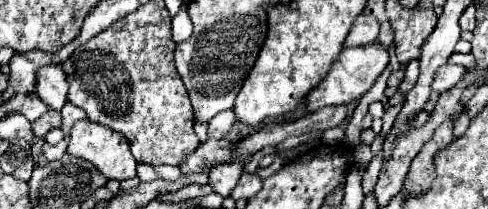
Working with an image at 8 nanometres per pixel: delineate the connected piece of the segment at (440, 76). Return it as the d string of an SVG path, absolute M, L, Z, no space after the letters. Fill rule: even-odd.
M443 64L443 68L439 68L439 72L435 72L435 80L433 80L433 92L445 92L451 86L457 84L457 80L461 80L461 76L465 74L463 66L455 66L455 64Z

